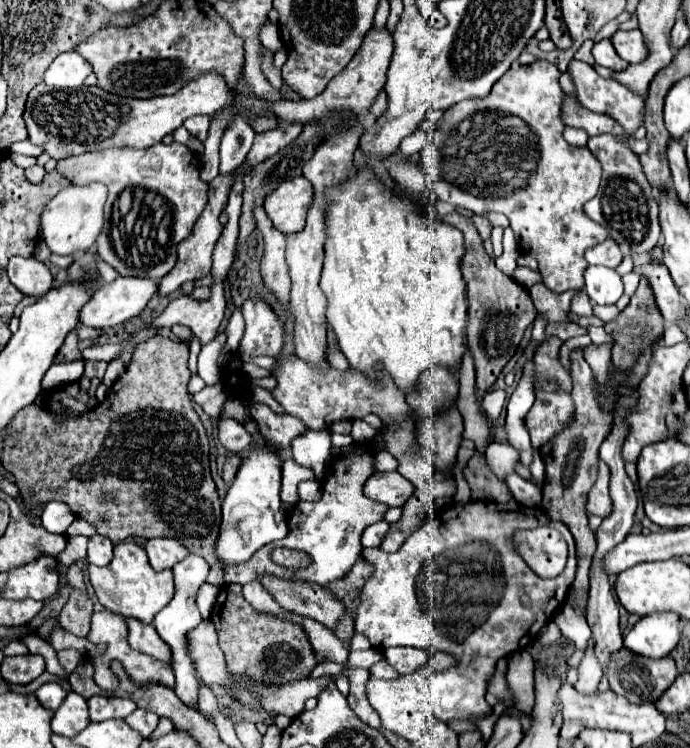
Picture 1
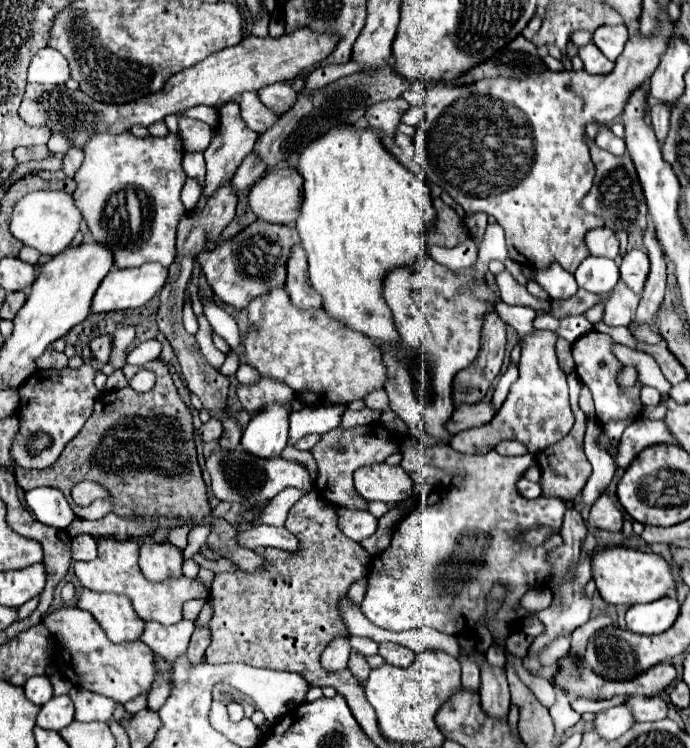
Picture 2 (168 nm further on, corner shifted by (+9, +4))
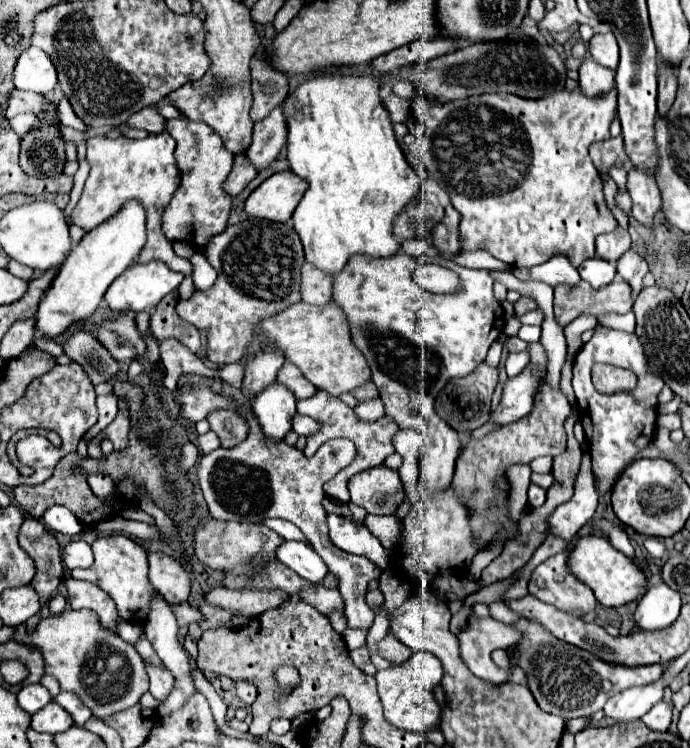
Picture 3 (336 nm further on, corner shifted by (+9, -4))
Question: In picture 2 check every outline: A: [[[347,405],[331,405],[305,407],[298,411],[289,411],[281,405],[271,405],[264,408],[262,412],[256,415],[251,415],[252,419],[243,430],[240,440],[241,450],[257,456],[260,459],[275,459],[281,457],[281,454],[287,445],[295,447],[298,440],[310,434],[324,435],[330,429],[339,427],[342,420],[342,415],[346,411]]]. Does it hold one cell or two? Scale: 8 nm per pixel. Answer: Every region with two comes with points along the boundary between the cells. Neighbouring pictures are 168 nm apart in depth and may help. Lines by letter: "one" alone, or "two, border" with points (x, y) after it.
A: two, border (291, 411), (288, 416), (288, 444)

